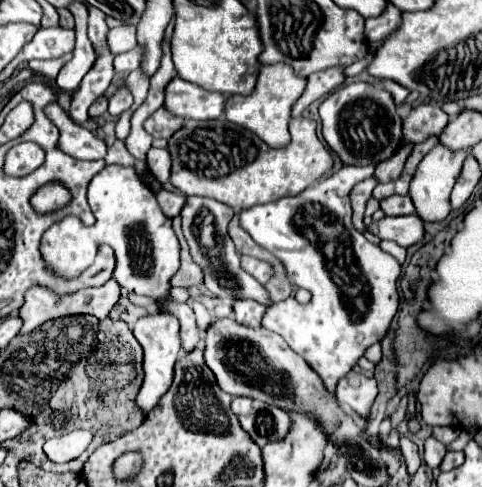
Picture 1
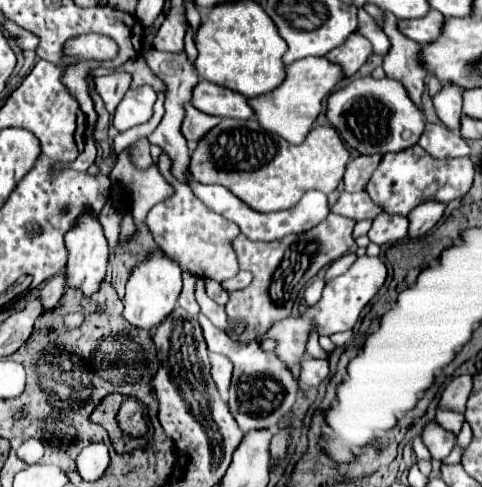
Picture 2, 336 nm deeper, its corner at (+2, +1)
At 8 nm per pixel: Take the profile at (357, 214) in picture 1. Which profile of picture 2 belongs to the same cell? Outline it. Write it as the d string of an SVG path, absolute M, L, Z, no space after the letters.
M375 153L375 155L359 155L355 159L351 159L347 163L347 171L345 171L345 189L347 191L363 191L367 181L371 179L373 171L377 169L381 161L381 155Z

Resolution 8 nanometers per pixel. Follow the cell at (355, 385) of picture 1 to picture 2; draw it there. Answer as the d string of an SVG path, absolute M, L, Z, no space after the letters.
M305 357L301 361L301 365L299 365L299 379L301 379L301 383L317 387L327 377L329 377L329 361L327 359Z

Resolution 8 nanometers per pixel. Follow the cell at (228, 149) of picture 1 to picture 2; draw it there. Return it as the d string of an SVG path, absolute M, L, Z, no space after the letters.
M255 117L247 121L221 119L221 123L215 129L211 129L199 141L199 147L193 151L191 173L195 175L195 179L199 179L199 183L219 183L223 187L229 187L233 195L237 195L243 203L247 203L255 211L271 213L293 207L303 197L303 193L311 189L331 195L343 179L347 161L349 161L349 149L333 127L313 127L301 145L291 145L285 139L267 133Z

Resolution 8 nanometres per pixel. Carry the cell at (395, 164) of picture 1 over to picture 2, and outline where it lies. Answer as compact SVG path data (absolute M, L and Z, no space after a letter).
M383 11L383 31L391 41L391 49L385 55L383 69L389 79L399 79L407 93L411 95L413 103L421 107L421 95L425 89L425 77L427 69L419 61L421 45L407 39L397 29L397 19L389 11Z

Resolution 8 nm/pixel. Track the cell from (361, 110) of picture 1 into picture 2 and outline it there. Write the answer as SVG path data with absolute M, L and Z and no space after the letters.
M361 77L335 91L327 99L327 119L339 131L343 141L359 153L379 151L383 155L389 151L401 151L415 145L425 129L423 109L411 103L409 93L399 81L387 77Z

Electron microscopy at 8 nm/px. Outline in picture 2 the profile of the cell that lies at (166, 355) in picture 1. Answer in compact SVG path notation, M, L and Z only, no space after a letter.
M151 251L145 261L133 267L131 277L125 285L125 309L123 317L141 329L155 329L159 321L163 321L177 305L177 297L181 293L181 267L175 259L167 257L163 251Z

